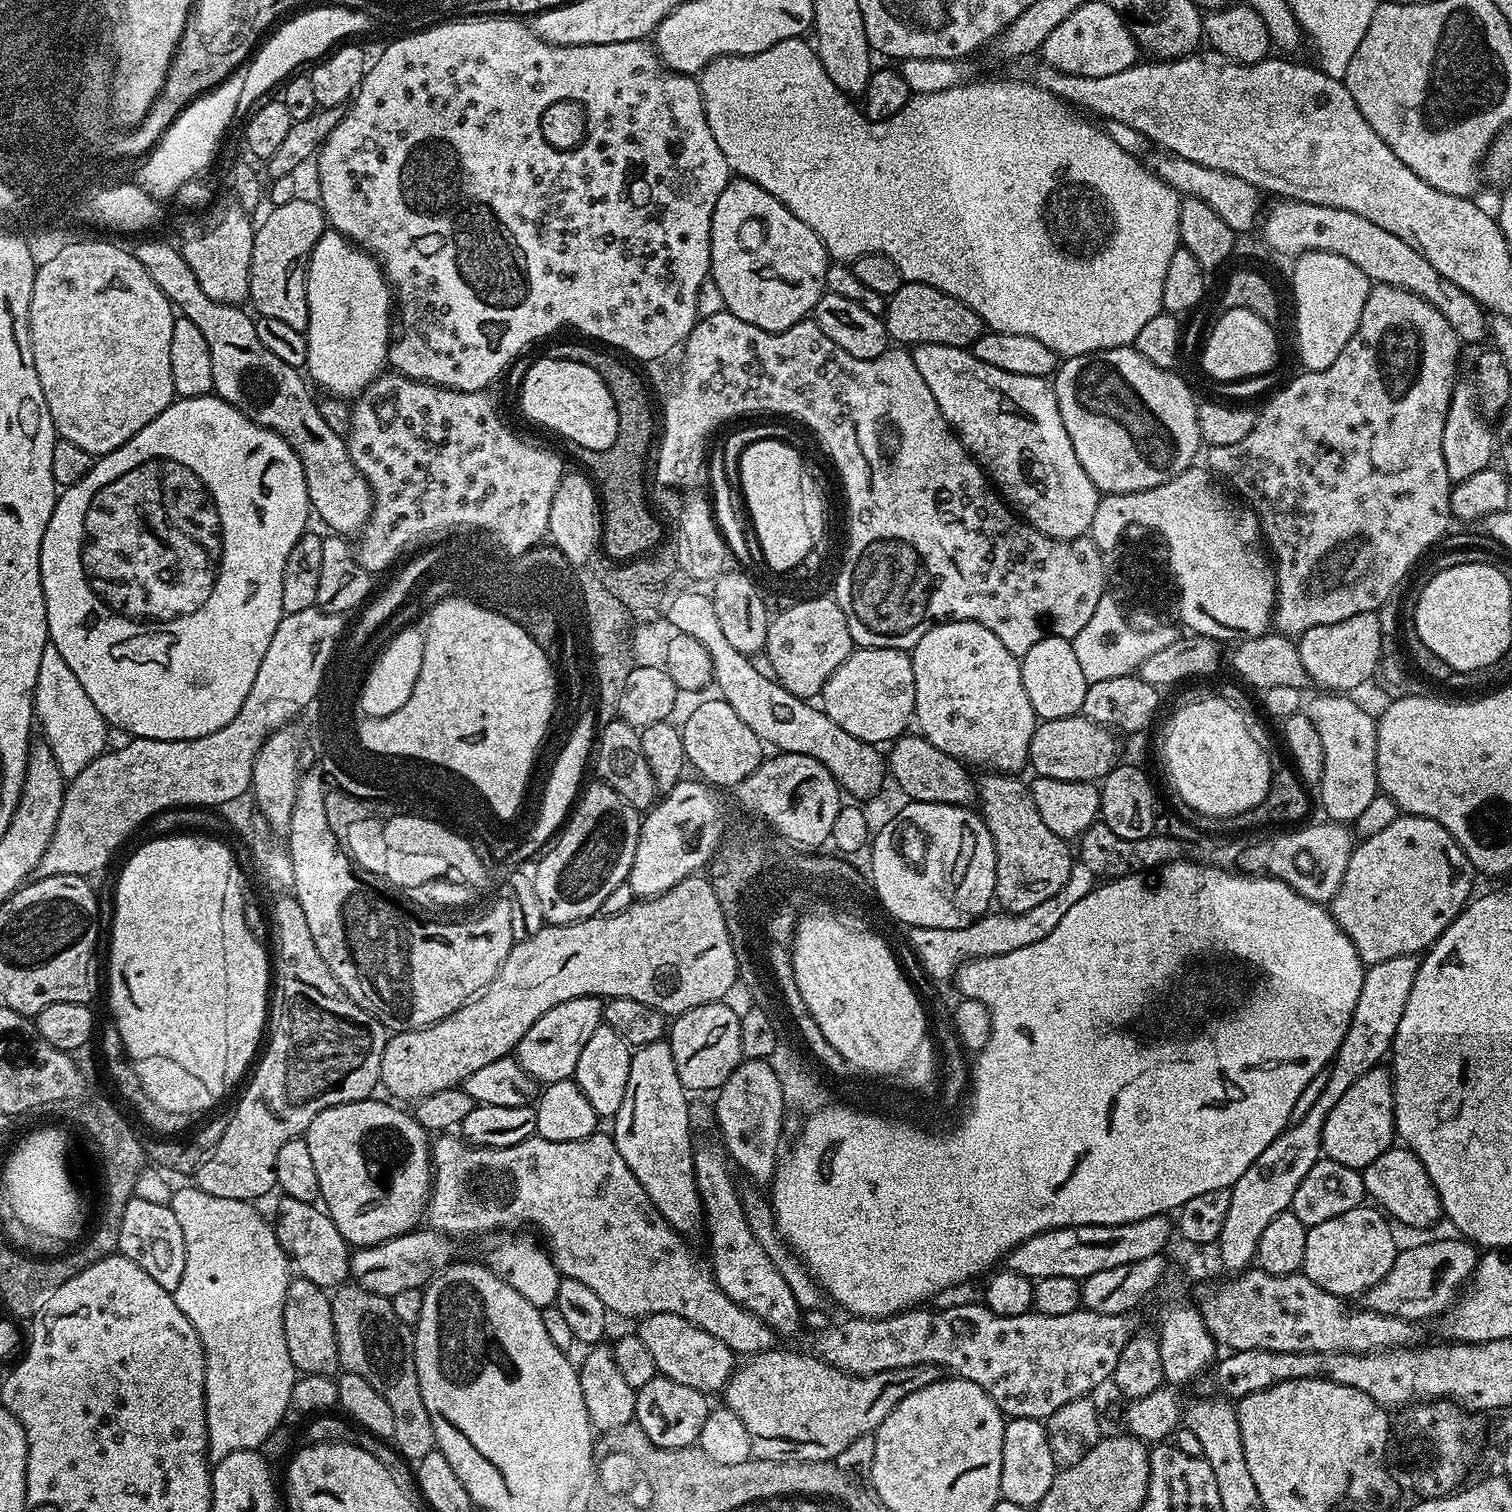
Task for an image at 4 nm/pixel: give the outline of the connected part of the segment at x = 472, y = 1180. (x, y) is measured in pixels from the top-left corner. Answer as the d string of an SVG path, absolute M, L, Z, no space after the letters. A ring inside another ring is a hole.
M597 1130L592 1135L574 1142L550 1142L546 1138L535 1135L514 1146L502 1146L501 1148L481 1148L479 1144L469 1144L467 1140L456 1134L437 1135L430 1144L432 1149L432 1193L428 1195L427 1227L433 1232L443 1232L446 1236L459 1238L459 1236L484 1236L487 1232L496 1234L501 1230L519 1229L516 1228L519 1224L529 1224L530 1227L537 1228L537 1230L532 1229L537 1233L545 1232L543 1243L561 1277L568 1277L582 1282L585 1286L590 1286L590 1289L598 1294L598 1298L605 1304L609 1313L617 1312L620 1316L636 1316L635 1318L643 1318L650 1314L678 1314L678 1318L686 1318L686 1322L706 1330L706 1334L714 1334L714 1338L721 1340L733 1354L741 1354L740 1352L755 1354L771 1349L778 1340L776 1333L767 1328L754 1314L747 1312L741 1304L726 1298L726 1294L716 1284L711 1271L705 1265L703 1268L696 1261L695 1254L688 1249L688 1244L684 1241L687 1239L675 1228L670 1227L666 1218L662 1218L662 1214L658 1214L654 1202L650 1202L646 1190L642 1190L642 1182L638 1182L638 1178L634 1178L630 1166L626 1166L622 1154L618 1154L618 1146L612 1141L611 1135L604 1133L603 1136L602 1132Z

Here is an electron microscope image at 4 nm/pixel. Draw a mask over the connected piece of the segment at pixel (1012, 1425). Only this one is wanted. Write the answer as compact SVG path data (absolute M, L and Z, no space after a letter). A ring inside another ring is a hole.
M1012 1418L1005 1423L1005 1436L1002 1438L1002 1464L1000 1495L1003 1499L1027 1510L1035 1509L1045 1498L1058 1471L1052 1444L1048 1441L1049 1429L1038 1420Z

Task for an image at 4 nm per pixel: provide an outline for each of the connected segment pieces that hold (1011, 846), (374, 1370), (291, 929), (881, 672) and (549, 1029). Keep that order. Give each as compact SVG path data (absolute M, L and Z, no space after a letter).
M991 770L983 773L984 777L978 780L978 811L984 817L984 825L990 830L994 850L996 851L996 895L995 903L1005 912L1013 914L1025 912L1038 902L1046 902L1070 878L1070 870L1074 863L1074 852L1070 849L1069 841L1063 840L1054 830L1046 827L1042 817L1038 814L1038 806L1034 806L1032 789L1027 783L1020 781L1021 777L1006 772L993 772Z
M341 1286L331 1293L332 1321L334 1322L334 1334L338 1346L338 1358L341 1369L345 1372L359 1374L366 1378L382 1398L386 1398L390 1410L394 1410L394 1434L391 1443L397 1452L409 1462L415 1462L426 1458L436 1448L434 1438L434 1426L430 1422L430 1414L426 1414L426 1406L422 1402L420 1383L418 1382L418 1370L414 1358L414 1342L416 1337L413 1329L406 1322L401 1322L394 1314L394 1306L387 1296L379 1296L370 1290L359 1286Z
M280 894L275 897L276 901L272 904L272 944L270 940L270 976L274 981L274 987L270 992L270 1035L266 1040L266 1047L263 1049L262 1055L259 1057L258 1063L255 1065L254 1071L251 1073L250 1079L247 1081L248 1089L244 1092L244 1097L236 1104L232 1116L227 1117L228 1125L226 1126L226 1134L222 1134L222 1142L218 1142L218 1146L206 1157L202 1162L202 1166L196 1169L194 1173L195 1187L200 1188L206 1194L214 1194L214 1198L234 1198L235 1200L247 1200L249 1202L259 1201L259 1196L267 1194L271 1188L277 1187L276 1183L276 1163L278 1162L278 1150L282 1150L282 1146L286 1146L286 1142L303 1137L307 1133L310 1122L314 1122L314 1118L318 1118L318 1114L322 1114L322 1110L333 1108L339 1104L349 1104L350 1102L358 1102L359 1100L367 1100L373 1095L372 1092L378 1088L380 1084L380 1067L382 1066L382 1054L384 1047L388 1041L389 1033L377 1016L371 1016L362 1006L358 1006L358 1002L354 1002L346 994L343 986L334 978L334 974L330 970L330 966L326 966L326 962L322 958L322 954L318 954L318 946L314 946L314 934L310 934L310 925L306 922L306 914L302 910L302 906L296 901L295 895Z
M857 647L830 674L818 700L830 722L842 726L846 734L867 744L891 745L909 731L914 720L916 691L912 657L902 648Z
M583 996L570 998L570 1002L558 1002L554 1010L546 1010L526 1034L518 1042L514 1050L516 1060L530 1074L537 1085L553 1084L575 1077L578 1057L586 1042L590 1042L594 1030L598 1030L604 1023L604 1000L598 996Z

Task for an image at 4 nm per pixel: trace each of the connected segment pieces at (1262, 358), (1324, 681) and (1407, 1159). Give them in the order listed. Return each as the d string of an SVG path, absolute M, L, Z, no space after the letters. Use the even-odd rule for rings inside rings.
M1224 308L1221 316L1212 324L1204 349L1200 352L1200 364L1208 376L1216 380L1248 380L1260 376L1276 364L1276 332L1267 320L1258 318L1250 310Z
M1363 612L1362 614L1354 614L1354 618L1346 618L1342 622L1330 622L1326 626L1314 626L1314 630L1306 630L1302 635L1298 637L1298 647L1300 649L1300 657L1302 658L1302 666L1306 666L1306 674L1309 681L1313 685L1317 684L1320 690L1327 690L1332 694L1348 694L1356 688L1359 684L1364 684L1368 679L1377 675L1380 666L1380 654L1382 651L1382 635L1380 636L1380 620L1379 615L1376 612Z
M1393 1146L1387 1148L1381 1156L1374 1158L1362 1169L1364 1190L1369 1197L1377 1200L1375 1203L1397 1225L1405 1224L1408 1228L1428 1228L1436 1224L1444 1216L1444 1208L1440 1204L1440 1195L1426 1174L1426 1168L1409 1148Z

